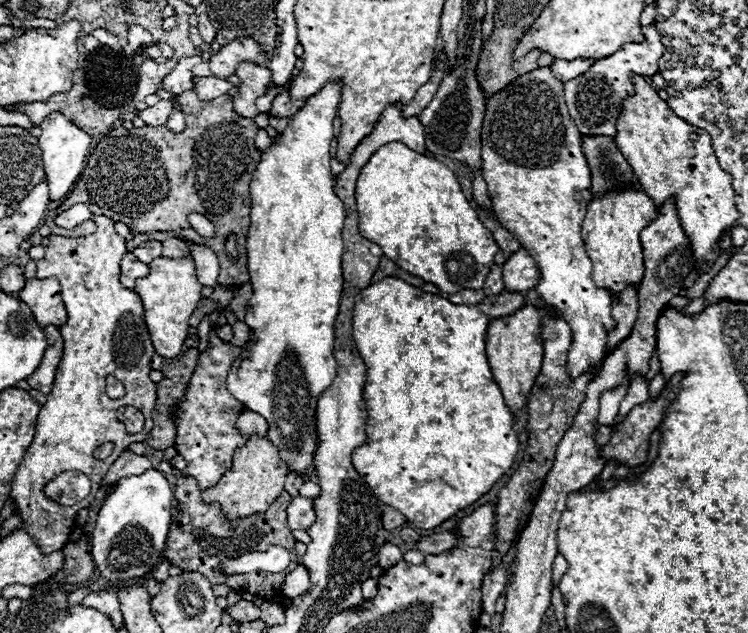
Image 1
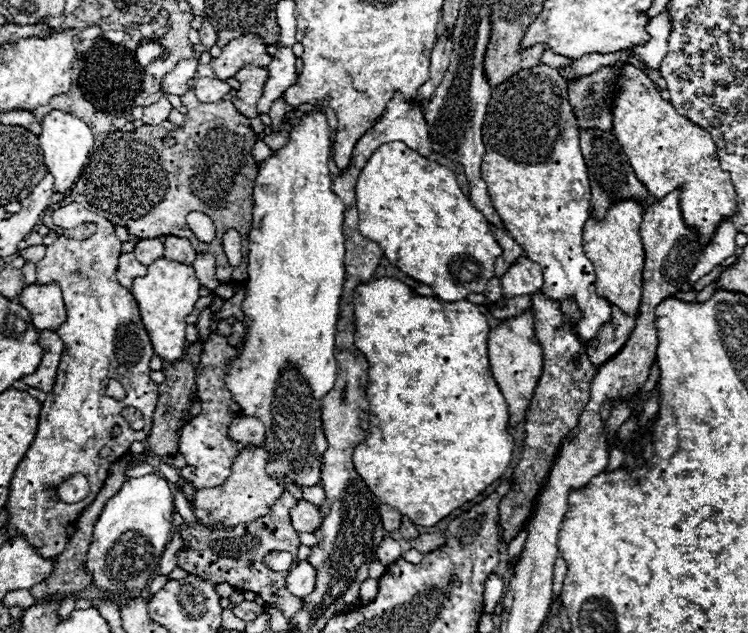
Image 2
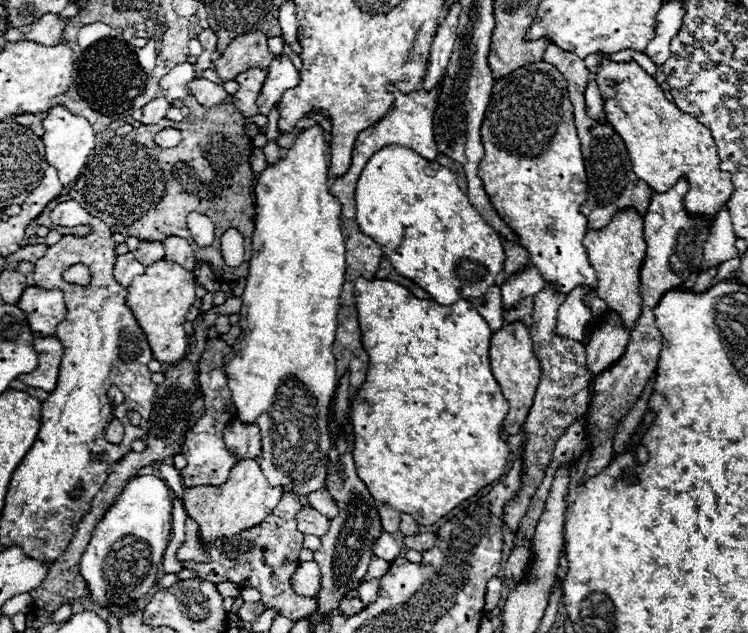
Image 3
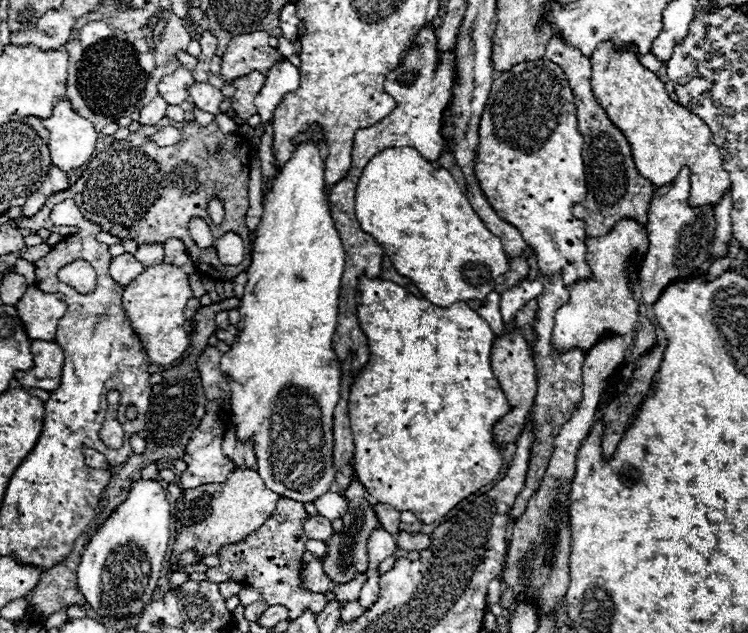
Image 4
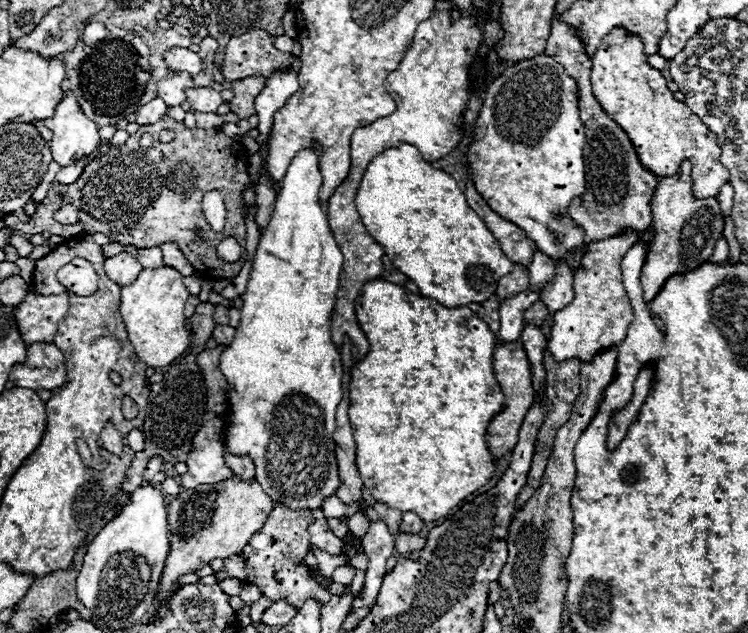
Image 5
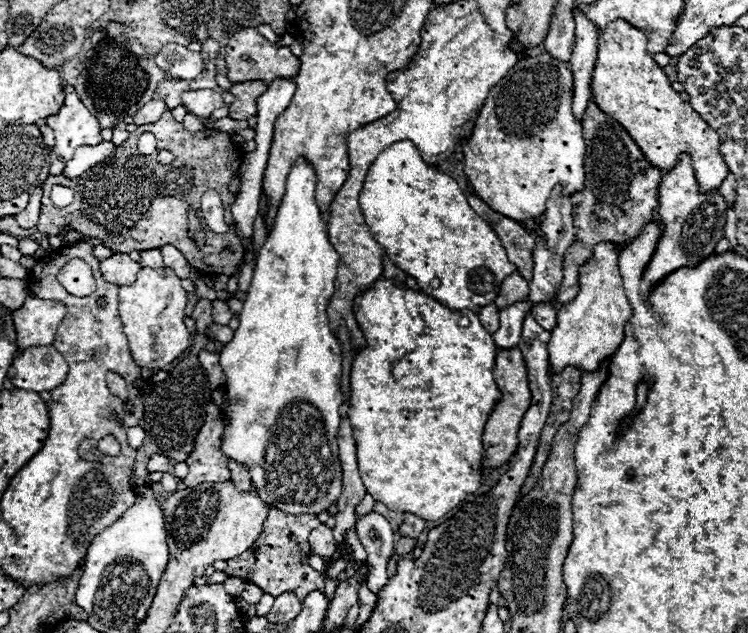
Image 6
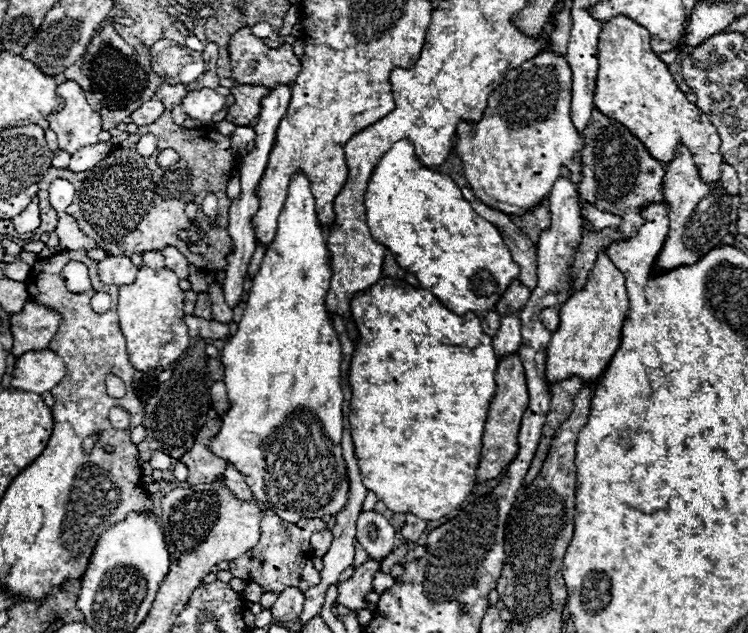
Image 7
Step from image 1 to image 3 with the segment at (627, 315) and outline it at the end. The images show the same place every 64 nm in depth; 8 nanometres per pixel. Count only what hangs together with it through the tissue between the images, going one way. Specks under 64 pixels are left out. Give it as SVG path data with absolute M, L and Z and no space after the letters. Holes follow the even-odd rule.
M616 312L608 314L598 324L598 328L586 340L588 370L592 370L594 378L624 354L628 340L630 340L630 330L620 324L620 316Z

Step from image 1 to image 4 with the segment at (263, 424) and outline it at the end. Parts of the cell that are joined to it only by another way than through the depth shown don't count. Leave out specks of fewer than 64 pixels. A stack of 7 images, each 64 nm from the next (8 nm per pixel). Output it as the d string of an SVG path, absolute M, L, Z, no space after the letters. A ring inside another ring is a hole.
M228 426L226 434L224 434L224 442L222 442L222 448L224 448L224 454L236 464L236 468L250 468L250 466L256 466L256 454L254 454L254 442L248 440L248 442L240 442L236 438L236 428L234 426Z

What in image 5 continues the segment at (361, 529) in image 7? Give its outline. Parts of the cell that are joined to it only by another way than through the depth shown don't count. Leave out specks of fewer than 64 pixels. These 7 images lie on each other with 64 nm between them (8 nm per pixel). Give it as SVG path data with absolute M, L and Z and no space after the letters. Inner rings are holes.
M372 522L368 536L364 536L364 552L368 556L368 568L366 568L366 582L362 594L354 600L352 608L362 608L362 606L374 606L374 600L380 592L382 580L384 580L384 564L386 560L394 554L394 536L388 532L384 522Z

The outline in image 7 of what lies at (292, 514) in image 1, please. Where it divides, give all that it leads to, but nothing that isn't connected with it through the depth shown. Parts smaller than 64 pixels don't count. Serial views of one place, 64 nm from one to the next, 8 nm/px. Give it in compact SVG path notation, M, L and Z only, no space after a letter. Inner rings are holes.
M330 530L316 532L316 534L310 538L312 552L314 552L314 556L320 556L320 558L328 554L328 550L330 550L330 544L332 544L332 532L330 532Z

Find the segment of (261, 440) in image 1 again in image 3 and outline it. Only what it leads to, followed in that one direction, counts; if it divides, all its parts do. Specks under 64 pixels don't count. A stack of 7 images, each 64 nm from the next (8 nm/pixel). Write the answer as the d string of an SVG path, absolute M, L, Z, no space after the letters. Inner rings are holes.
M244 458L236 462L226 484L188 488L184 496L184 506L188 516L198 522L202 540L210 542L220 536L234 536L244 528L252 528L252 524L260 524L268 516L268 512L276 508L282 494L282 486L270 486L268 480L262 476L258 460Z

